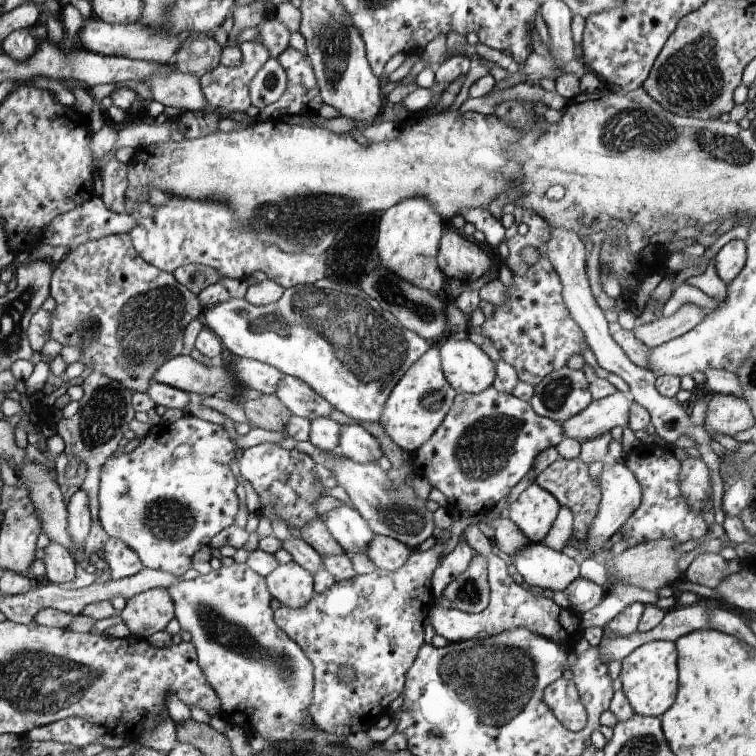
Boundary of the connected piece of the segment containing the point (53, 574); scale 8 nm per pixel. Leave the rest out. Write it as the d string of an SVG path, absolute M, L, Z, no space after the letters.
M54 540L48 541L43 549L46 552L43 560L46 566L47 582L62 584L62 582L70 582L75 578L77 562L73 559L69 549Z

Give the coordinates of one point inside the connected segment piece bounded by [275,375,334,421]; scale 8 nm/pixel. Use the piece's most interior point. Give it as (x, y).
(303, 401)

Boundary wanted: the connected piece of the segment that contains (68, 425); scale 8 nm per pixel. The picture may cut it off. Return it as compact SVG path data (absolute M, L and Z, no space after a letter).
M94 372L89 374L84 379L83 384L84 395L78 402L78 411L71 418L63 418L57 424L57 432L63 438L66 446L64 454L70 455L75 461L77 458L82 460L82 466L88 466L88 480L84 482L84 490L90 492L90 510L94 512L94 522L99 520L99 472L101 466L112 456L118 448L120 440L124 438L124 433L129 430L128 424L134 418L134 408L132 407L132 393L127 388L124 388L120 382L110 380L108 376Z

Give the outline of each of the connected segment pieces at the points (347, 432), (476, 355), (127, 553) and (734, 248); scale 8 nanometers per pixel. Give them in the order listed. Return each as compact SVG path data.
M358 424L342 425L339 456L356 462L356 464L376 464L383 456L378 439Z
M447 335L440 350L445 376L458 393L478 394L493 386L497 366L470 339L454 340Z
M110 537L100 554L104 567L110 571L112 580L134 576L144 568L138 554L118 538Z
M742 239L730 240L727 244L719 250L715 256L716 274L728 285L738 274L746 259L748 258L746 252L746 242Z

